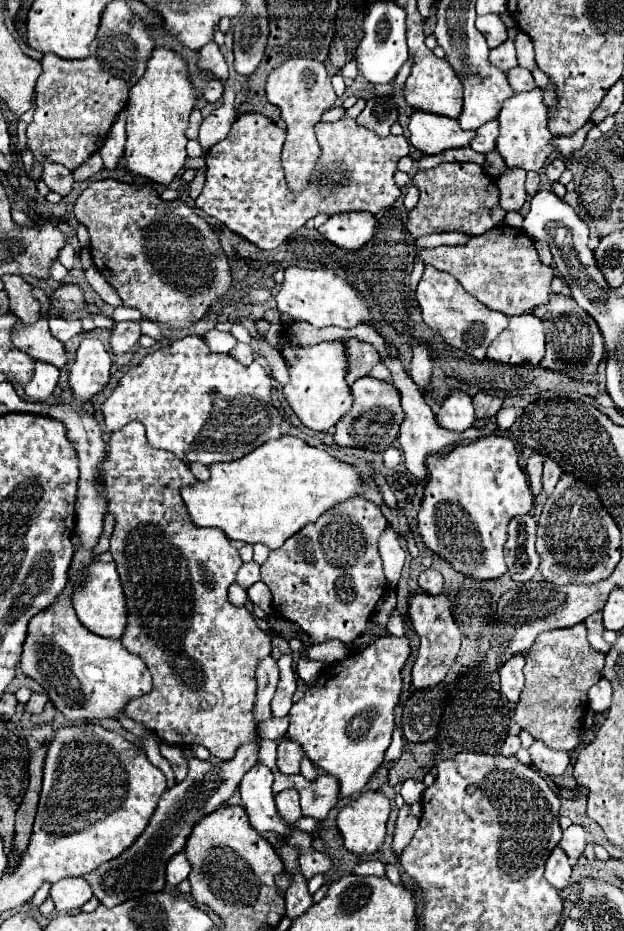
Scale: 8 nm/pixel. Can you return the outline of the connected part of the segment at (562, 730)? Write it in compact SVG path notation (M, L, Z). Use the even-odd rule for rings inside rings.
M585 623L569 629L541 633L525 661L525 689L515 705L515 721L535 739L557 751L573 751L579 745L579 719L587 711L587 691L601 677L605 655L597 653L587 641Z

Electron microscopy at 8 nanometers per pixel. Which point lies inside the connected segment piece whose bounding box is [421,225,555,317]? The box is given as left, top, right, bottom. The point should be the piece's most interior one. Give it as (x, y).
(501, 268)

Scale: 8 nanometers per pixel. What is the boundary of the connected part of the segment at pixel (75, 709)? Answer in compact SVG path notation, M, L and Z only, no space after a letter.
M63 589L61 597L57 597L57 601L49 605L49 609L43 609L33 617L33 621L29 621L19 667L27 677L35 679L41 687L47 689L49 699L69 721L91 721L91 719L115 717L119 711L123 711L129 699L141 697L151 691L151 675L145 667L145 661L139 655L133 655L127 649L123 649L119 639L113 641L113 639L103 639L103 637L97 637L95 633L89 633L77 621L77 615L71 607L69 589Z

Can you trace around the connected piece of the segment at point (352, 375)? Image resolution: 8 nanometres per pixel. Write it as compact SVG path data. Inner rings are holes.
M349 339L347 351L349 351L349 375L347 375L349 383L369 375L371 369L379 363L379 355L373 349L373 345L363 343L359 339Z

